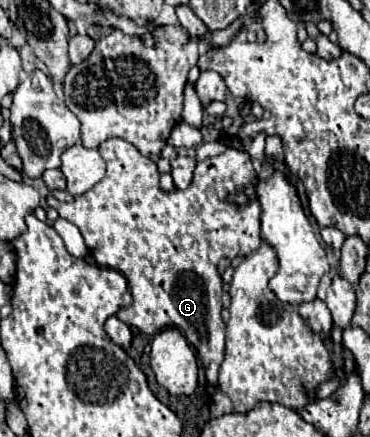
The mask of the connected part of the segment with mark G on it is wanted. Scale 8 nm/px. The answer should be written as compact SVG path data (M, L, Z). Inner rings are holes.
M107 139L103 141L103 145L99 145L99 153L107 163L105 177L87 193L75 197L71 203L61 203L49 195L47 207L57 209L59 217L79 227L87 249L91 249L91 257L99 267L111 267L127 277L133 303L127 309L119 309L117 319L131 327L137 327L145 335L155 335L169 327L185 331L187 341L197 349L197 355L203 363L207 383L217 387L217 373L225 353L225 323L221 319L221 277L217 273L217 263L223 257L233 259L249 255L261 245L259 205L253 201L247 207L237 207L225 201L225 197L237 189L243 189L247 195L253 193L251 189L255 183L255 171L251 165L251 157L245 151L227 149L217 157L209 157L197 163L193 181L187 189L163 191L159 187L157 165L149 157L141 155L139 149L129 141Z

